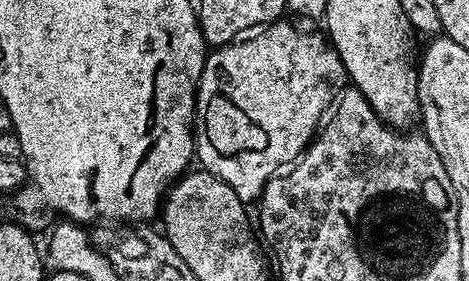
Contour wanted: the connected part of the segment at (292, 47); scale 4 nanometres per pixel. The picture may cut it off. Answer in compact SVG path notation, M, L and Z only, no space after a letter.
M279 18L265 26L259 27L257 31L247 35L245 38L238 38L229 44L215 47L206 57L206 68L202 72L202 80L198 83L200 135L196 140L196 160L197 163L202 163L199 165L205 171L227 183L239 198L245 202L257 201L261 197L263 190L266 189L266 185L275 179L287 166L293 165L298 157L310 147L316 133L319 131L319 129L317 130L318 123L325 118L326 111L328 111L328 116L331 109L335 107L336 93L343 87L343 85L341 86L342 83L344 85L347 83L346 67L343 66L341 57L338 56L337 50L335 50L329 39L321 31L319 32L305 32L304 29L297 28L294 24L289 24L286 18Z

